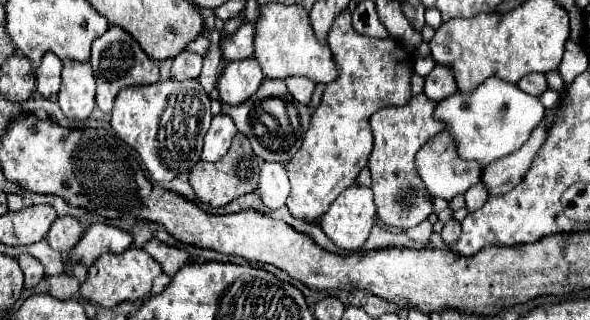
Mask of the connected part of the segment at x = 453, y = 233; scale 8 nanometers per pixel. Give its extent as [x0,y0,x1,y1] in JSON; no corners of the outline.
[442,221,460,243]

